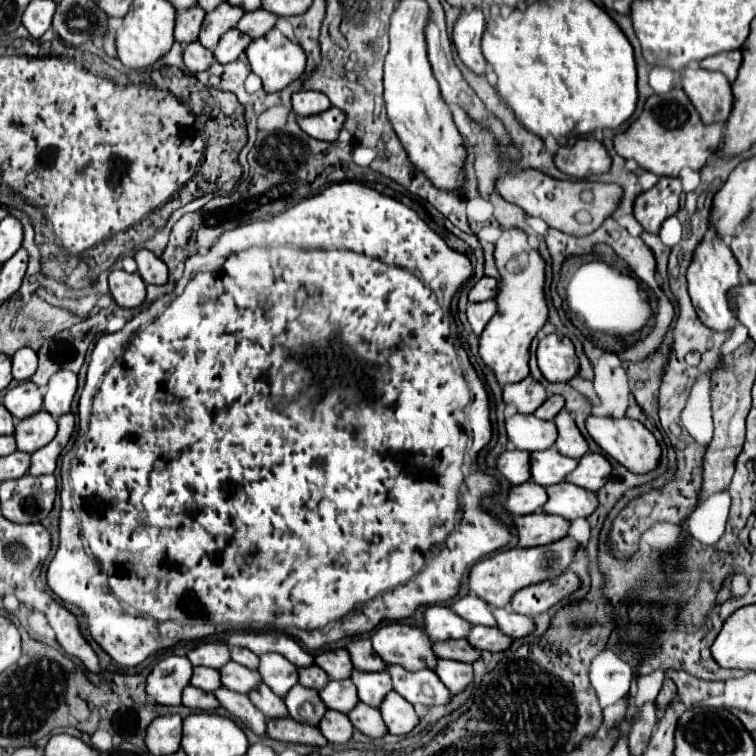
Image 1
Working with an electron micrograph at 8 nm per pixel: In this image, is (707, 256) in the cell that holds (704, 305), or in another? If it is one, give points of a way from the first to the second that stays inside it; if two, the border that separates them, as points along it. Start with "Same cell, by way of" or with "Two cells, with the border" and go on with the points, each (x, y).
Same cell, by way of (707, 280)

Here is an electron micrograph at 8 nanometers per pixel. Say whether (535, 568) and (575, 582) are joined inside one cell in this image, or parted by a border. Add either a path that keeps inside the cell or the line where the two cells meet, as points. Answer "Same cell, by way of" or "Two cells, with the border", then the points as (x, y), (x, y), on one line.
Two cells, with the border (509, 608), (511, 599), (521, 589), (548, 580), (554, 582), (555, 579), (561, 578), (561, 575), (564, 575), (566, 570), (570, 568)

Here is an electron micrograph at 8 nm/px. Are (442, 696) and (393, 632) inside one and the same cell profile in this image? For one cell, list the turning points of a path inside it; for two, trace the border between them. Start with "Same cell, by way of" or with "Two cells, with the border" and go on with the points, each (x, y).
Two cells, with the border (388, 666), (401, 666), (404, 667), (407, 671), (412, 672), (425, 669), (435, 670)

